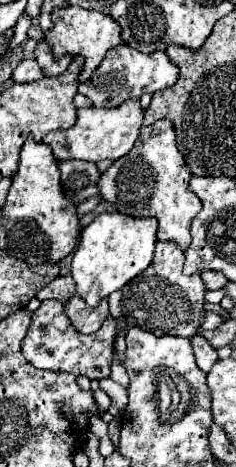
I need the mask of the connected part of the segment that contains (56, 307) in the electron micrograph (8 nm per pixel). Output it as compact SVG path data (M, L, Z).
M43 300L41 306L31 316L31 326L23 338L23 356L35 368L41 370L61 370L71 374L83 374L89 380L109 378L113 364L113 344L115 338L125 330L123 318L109 318L103 322L101 330L95 334L79 334L69 318L63 314L63 306L59 300Z

